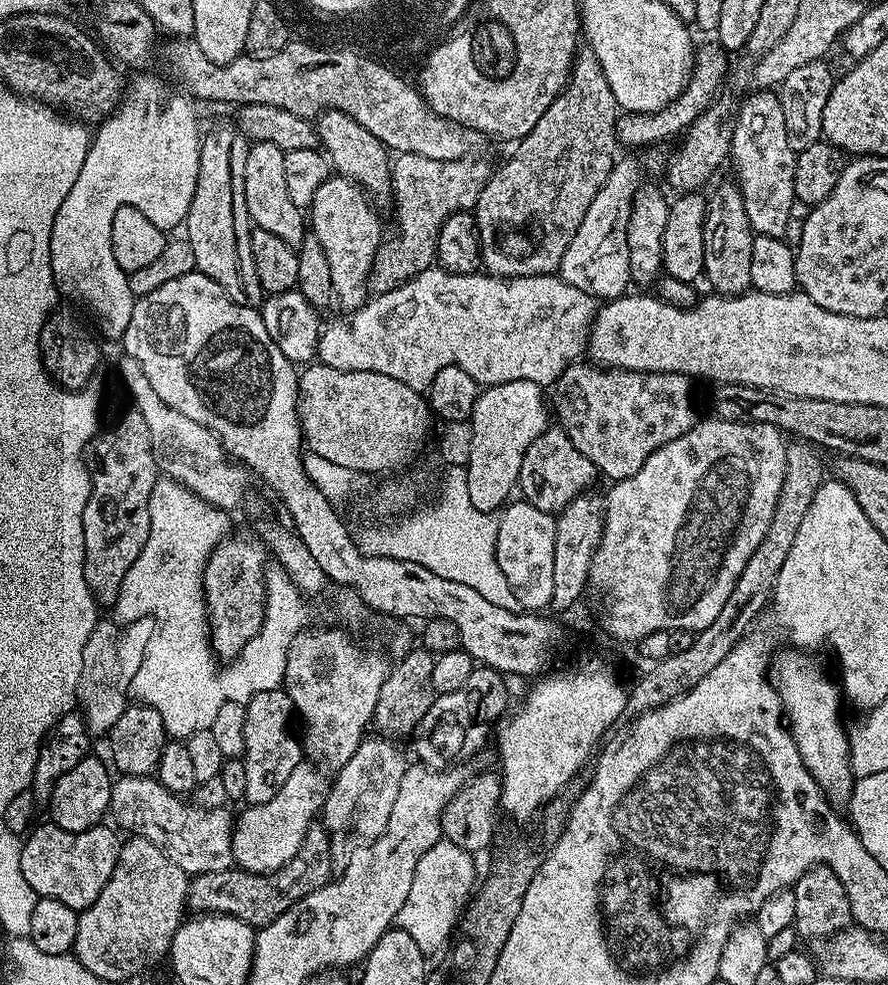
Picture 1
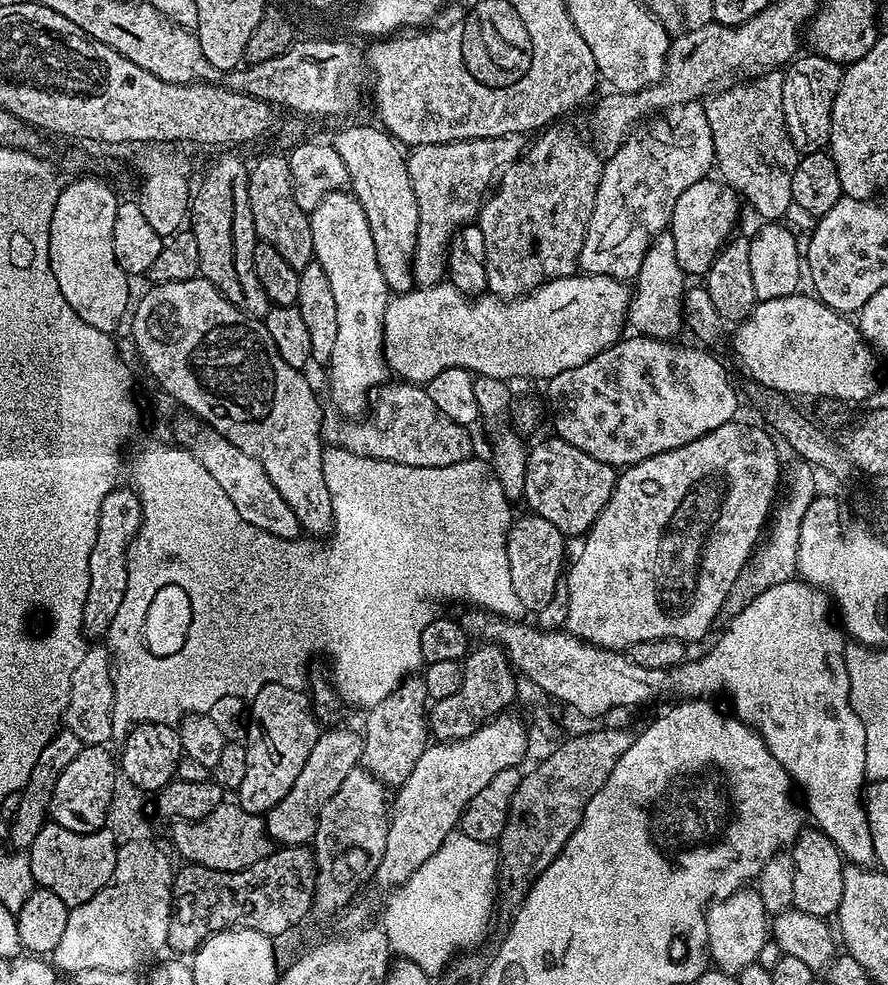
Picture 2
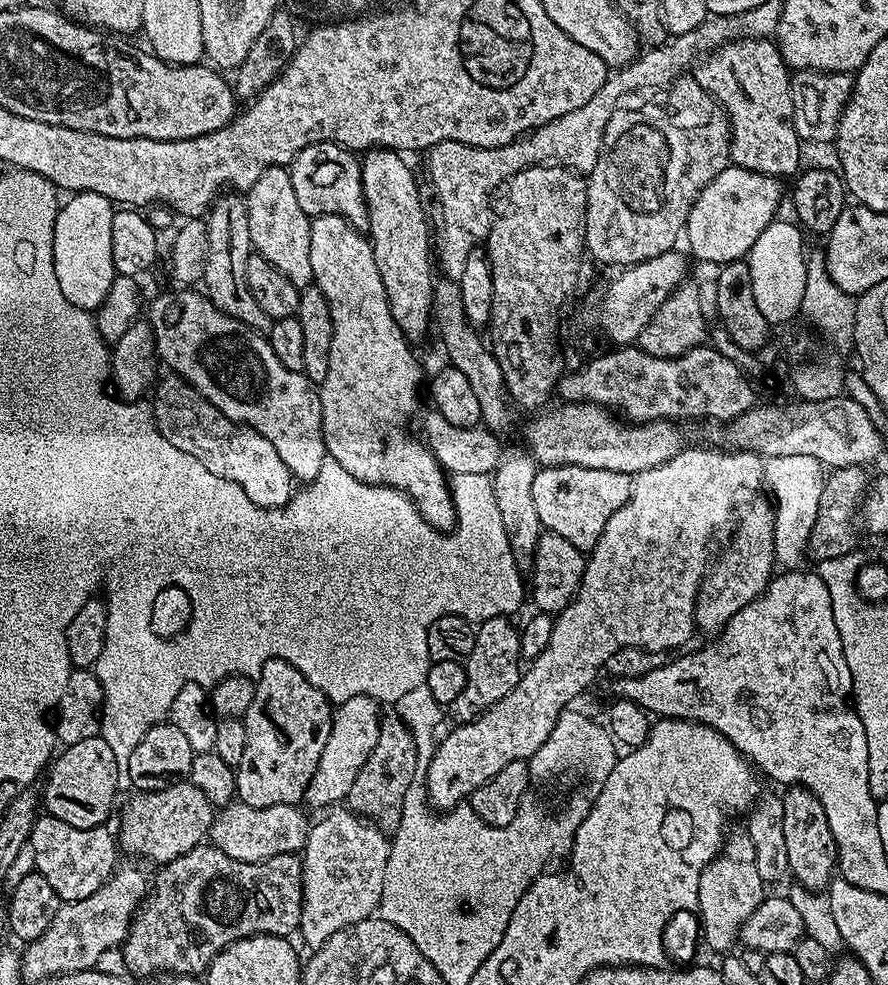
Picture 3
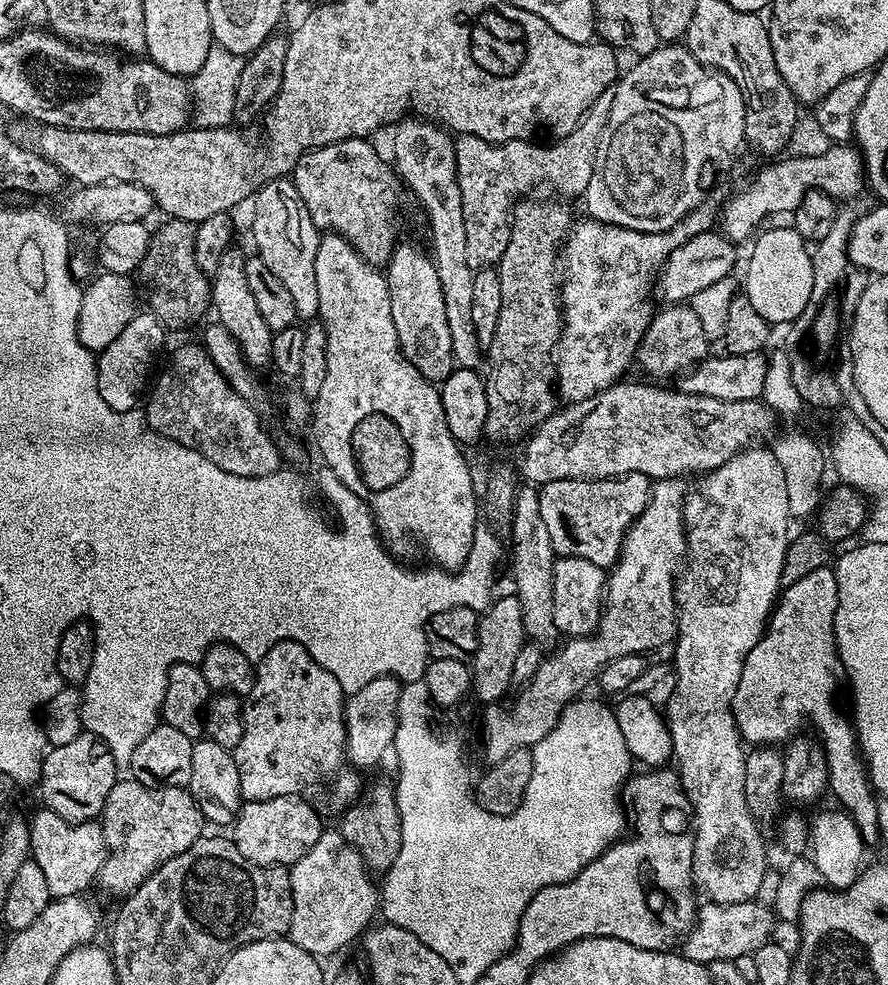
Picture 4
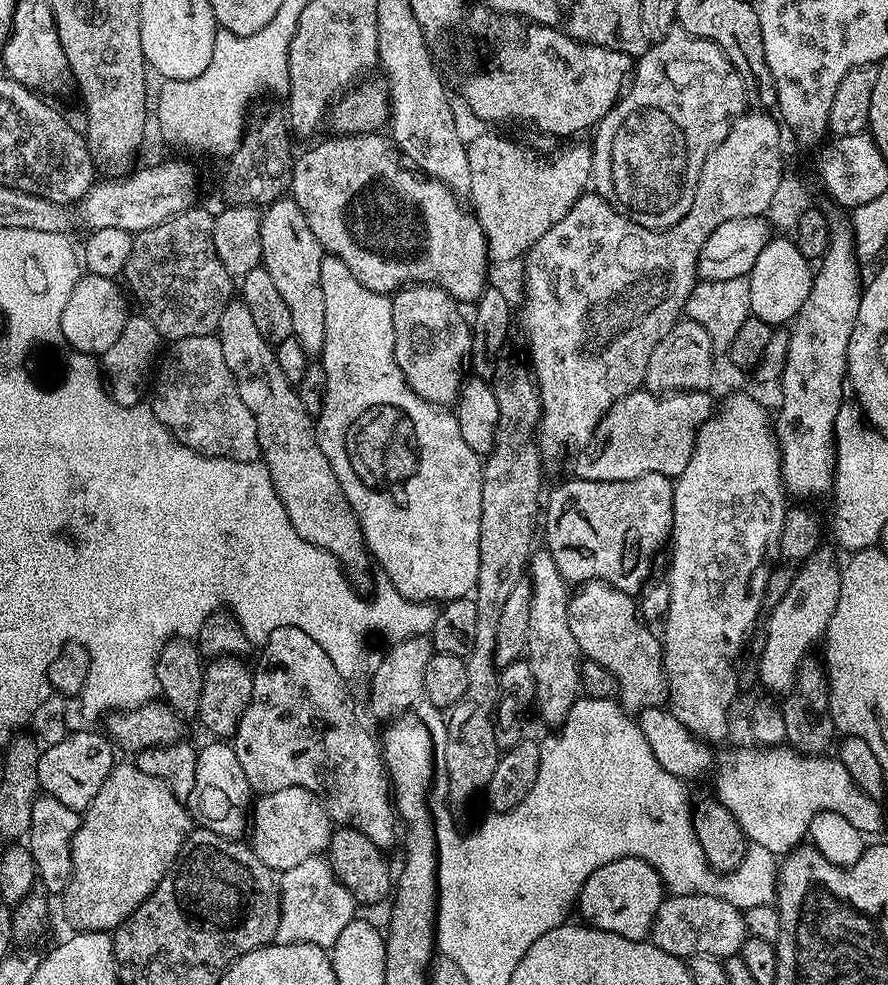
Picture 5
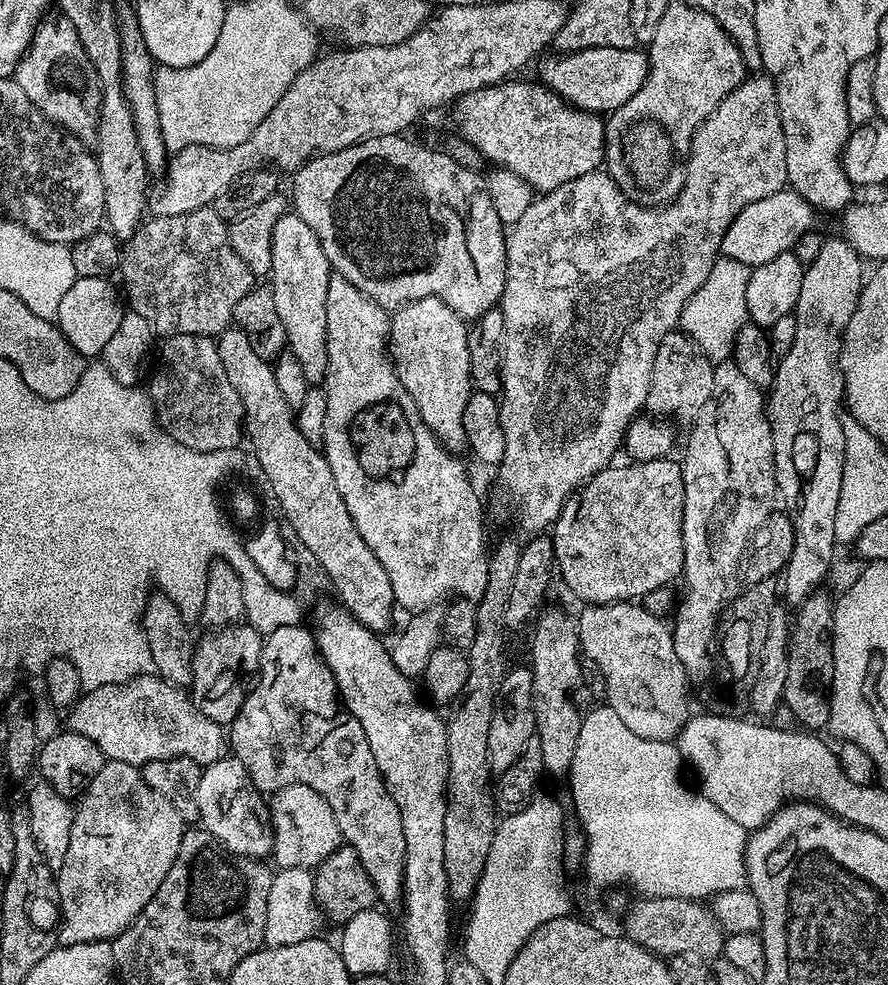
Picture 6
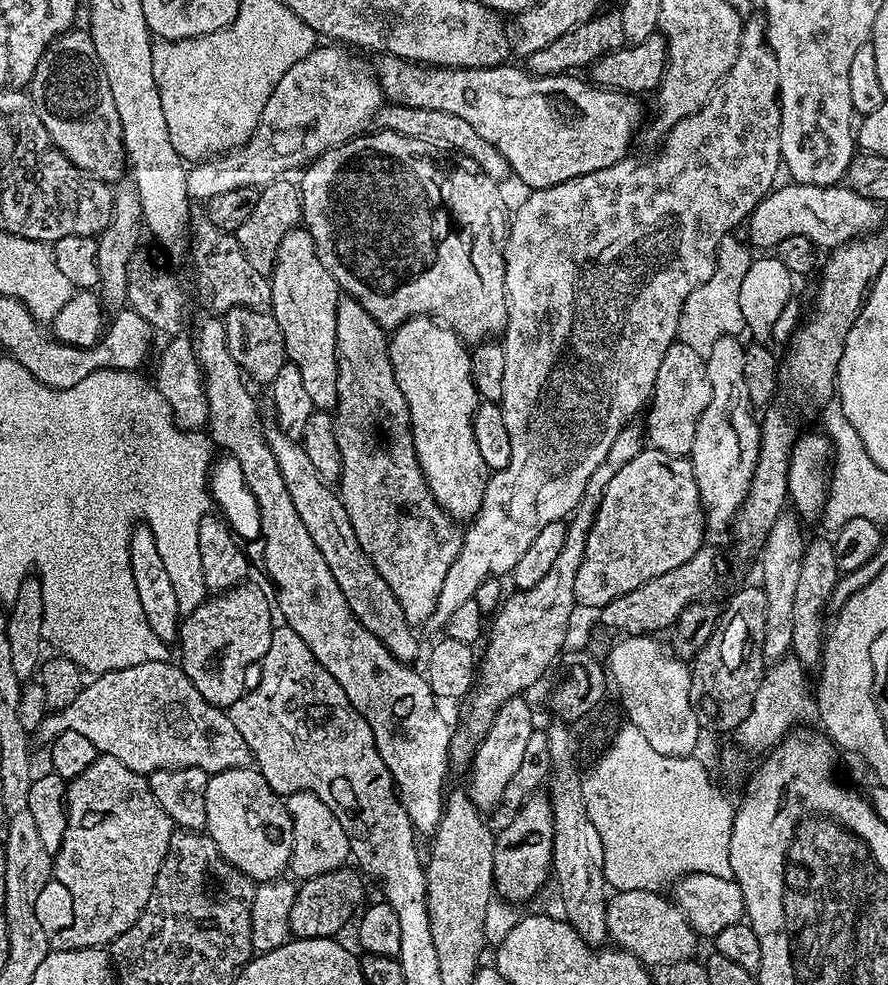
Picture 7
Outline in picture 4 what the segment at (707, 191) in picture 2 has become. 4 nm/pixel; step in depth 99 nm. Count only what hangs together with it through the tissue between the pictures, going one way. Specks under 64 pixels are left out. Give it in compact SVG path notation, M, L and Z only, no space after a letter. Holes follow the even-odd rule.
M833 143L817 156L792 156L789 160L779 160L765 163L768 165L729 202L728 209L725 212L723 209L722 232L729 240L741 242L748 235L751 237L752 228L759 229L767 216L776 216L779 212L795 212L798 202L802 202L808 192L825 192L837 202L852 202L860 191L865 191L864 158L860 155L860 149L851 143Z

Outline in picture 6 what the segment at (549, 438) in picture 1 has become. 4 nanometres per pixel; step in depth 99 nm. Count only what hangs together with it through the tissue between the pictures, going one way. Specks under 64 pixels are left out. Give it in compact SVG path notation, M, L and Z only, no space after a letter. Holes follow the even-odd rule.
M675 459L638 460L627 462L621 468L609 466L604 468L597 476L593 476L583 488L572 493L562 506L560 516L550 529L550 539L556 555L558 576L564 579L564 584L585 605L593 604L619 604L621 602L636 602L648 595L649 592L659 588L669 587L672 579L679 577L684 570L684 547L682 546L682 506L684 505L684 483L682 482L682 467L675 464Z

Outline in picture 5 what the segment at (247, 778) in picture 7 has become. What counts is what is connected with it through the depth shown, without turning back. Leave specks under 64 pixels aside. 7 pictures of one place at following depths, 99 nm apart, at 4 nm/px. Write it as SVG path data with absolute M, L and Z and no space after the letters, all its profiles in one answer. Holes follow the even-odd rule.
M212 742L197 751L198 770L194 774L194 790L191 799L196 800L194 820L199 827L210 830L219 836L240 838L250 828L250 801L254 793L246 774L238 763L235 747L228 742Z

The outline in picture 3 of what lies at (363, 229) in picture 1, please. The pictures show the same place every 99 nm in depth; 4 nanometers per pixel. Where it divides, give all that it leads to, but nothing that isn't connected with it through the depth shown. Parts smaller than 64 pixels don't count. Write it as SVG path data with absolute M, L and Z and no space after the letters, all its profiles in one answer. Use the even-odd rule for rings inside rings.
M341 216L315 217L310 230L310 270L315 287L326 294L333 319L329 369L325 380L318 386L325 453L364 483L382 484L404 492L430 526L452 530L456 516L449 477L423 439L408 433L408 419L420 404L420 364L412 353L413 345L402 334L398 322L394 322L394 314L390 314L386 286L382 286L378 262L374 262L371 239Z

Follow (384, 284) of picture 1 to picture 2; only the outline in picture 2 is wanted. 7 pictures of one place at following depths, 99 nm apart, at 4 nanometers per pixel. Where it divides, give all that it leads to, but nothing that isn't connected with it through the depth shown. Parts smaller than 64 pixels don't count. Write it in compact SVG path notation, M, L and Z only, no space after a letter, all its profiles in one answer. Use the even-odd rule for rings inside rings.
M521 133L481 140L455 140L449 144L423 144L412 148L406 159L410 170L410 186L414 186L414 198L418 200L418 238L412 259L412 279L421 288L433 288L445 279L448 267L448 246L463 224L477 219L481 207L493 187L494 181L512 163L524 155L526 140Z

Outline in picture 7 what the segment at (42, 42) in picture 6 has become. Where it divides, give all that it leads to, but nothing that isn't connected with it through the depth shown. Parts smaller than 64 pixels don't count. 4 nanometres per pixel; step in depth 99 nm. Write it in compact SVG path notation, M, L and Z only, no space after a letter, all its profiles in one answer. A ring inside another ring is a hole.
M69 30L57 36L55 42L42 54L42 58L32 75L32 83L30 85L32 105L36 108L38 118L42 118L42 126L46 126L48 136L52 139L52 145L58 150L62 150L62 154L66 154L66 158L70 158L70 162L74 162L76 168L80 168L86 174L90 174L95 180L102 180L105 184L112 186L120 182L115 182L115 180L120 180L123 176L125 179L126 176L126 155L124 152L124 139L122 138L122 122L118 122L118 110L114 106L114 97L110 94L110 82L106 82L106 74L102 70L102 62L98 62L98 50L94 50L91 34L86 30L76 31Z

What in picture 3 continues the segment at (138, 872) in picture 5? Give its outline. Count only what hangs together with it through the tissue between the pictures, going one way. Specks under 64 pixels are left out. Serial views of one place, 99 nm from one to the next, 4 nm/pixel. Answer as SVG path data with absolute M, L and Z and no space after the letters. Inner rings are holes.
M181 782L153 792L137 791L135 795L120 816L118 844L123 851L125 848L132 856L141 856L144 860L153 860L156 866L163 866L205 843L212 827L214 805L198 786Z

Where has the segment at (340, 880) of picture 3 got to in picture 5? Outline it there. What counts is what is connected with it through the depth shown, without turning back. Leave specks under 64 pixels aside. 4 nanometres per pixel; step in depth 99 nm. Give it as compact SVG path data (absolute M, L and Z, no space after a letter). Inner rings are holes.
M323 855L306 858L279 877L280 917L275 943L313 944L325 950L338 942L338 934L357 915L358 905L350 890L336 879L335 872Z

